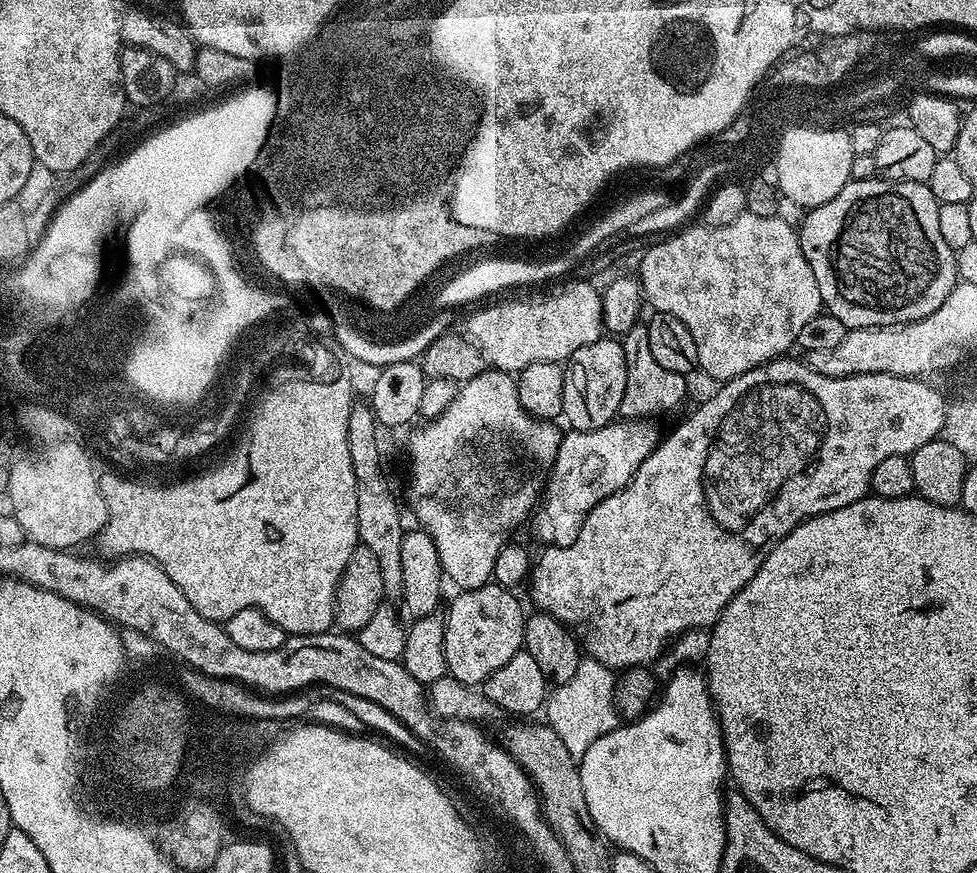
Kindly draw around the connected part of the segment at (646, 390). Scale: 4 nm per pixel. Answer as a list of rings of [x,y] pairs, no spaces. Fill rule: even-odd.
[[[637,322],[632,329],[623,333],[622,343],[626,354],[626,390],[622,394],[619,415],[628,420],[643,420],[674,411],[687,398],[689,381],[674,370],[666,370],[666,366],[661,366],[654,358],[647,323]]]

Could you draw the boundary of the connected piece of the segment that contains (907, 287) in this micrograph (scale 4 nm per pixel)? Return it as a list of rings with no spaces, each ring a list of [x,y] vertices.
[[[873,178],[871,180],[851,179],[830,202],[822,202],[822,206],[809,208],[804,213],[804,220],[798,226],[798,235],[802,254],[806,254],[806,262],[810,262],[810,270],[814,270],[814,282],[818,282],[820,291],[820,303],[838,322],[842,322],[849,328],[865,328],[866,326],[890,326],[891,324],[909,324],[915,320],[926,318],[926,314],[934,314],[952,289],[958,283],[956,275],[956,253],[950,246],[946,246],[946,241],[942,239],[942,233],[938,230],[938,210],[940,209],[934,194],[929,190],[927,183],[906,182],[905,180],[885,180],[883,178]]]

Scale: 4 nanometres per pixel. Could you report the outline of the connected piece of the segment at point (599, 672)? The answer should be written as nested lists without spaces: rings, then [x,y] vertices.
[[[584,656],[578,664],[577,673],[566,683],[557,685],[547,697],[544,707],[547,723],[558,734],[572,757],[579,758],[602,735],[616,728],[620,722],[615,707],[615,681],[613,669],[596,659]]]

